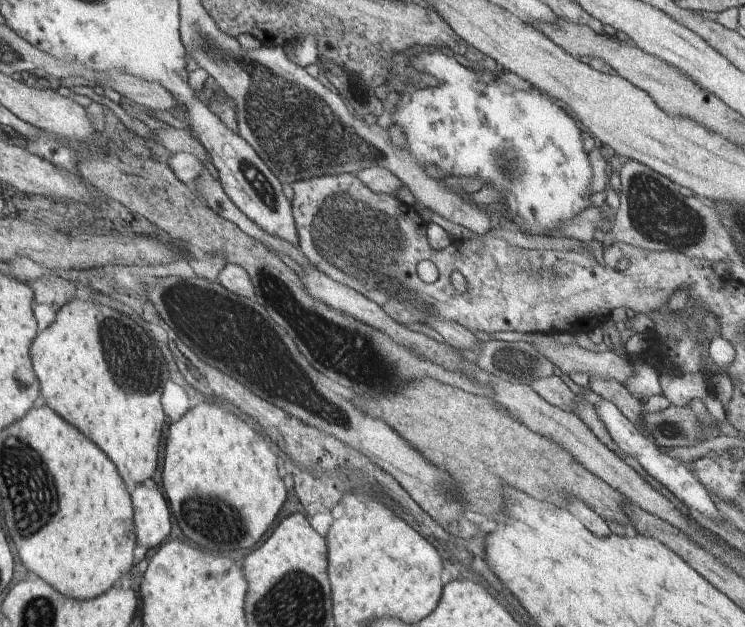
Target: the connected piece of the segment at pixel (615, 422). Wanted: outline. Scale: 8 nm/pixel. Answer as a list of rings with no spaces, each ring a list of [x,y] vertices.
[[[601,399],[597,404],[595,404],[595,411],[596,414],[598,416],[598,418],[600,418],[600,420],[602,420],[602,422],[604,422],[604,426],[606,426],[606,430],[609,432],[610,436],[612,437],[612,440],[622,449],[624,450],[624,452],[627,452],[628,454],[630,454],[630,456],[633,456],[634,458],[636,458],[636,460],[638,460],[638,462],[642,465],[642,468],[644,468],[644,470],[646,470],[646,472],[648,472],[648,474],[650,474],[650,476],[653,476],[655,479],[658,480],[658,482],[660,482],[660,484],[664,484],[664,486],[666,486],[666,488],[668,488],[668,490],[670,490],[670,492],[672,492],[672,494],[674,494],[674,496],[678,497],[680,500],[683,500],[682,502],[684,504],[686,504],[686,506],[688,506],[688,508],[690,509],[696,509],[699,510],[702,514],[705,514],[706,516],[709,516],[713,521],[718,522],[720,519],[723,519],[724,521],[726,521],[724,518],[722,518],[721,514],[719,513],[719,510],[715,507],[714,501],[710,498],[709,492],[707,490],[707,488],[692,474],[692,472],[690,472],[690,470],[688,470],[688,468],[686,468],[685,463],[682,462],[681,460],[676,460],[674,458],[671,458],[670,456],[668,456],[668,454],[664,453],[664,451],[662,452],[662,450],[660,450],[660,446],[658,446],[658,444],[654,444],[652,441],[649,441],[646,436],[644,436],[633,424],[632,422],[630,422],[630,420],[628,420],[623,414],[622,411],[619,408],[616,408],[616,404],[613,403],[612,401],[609,401],[608,399]]]

